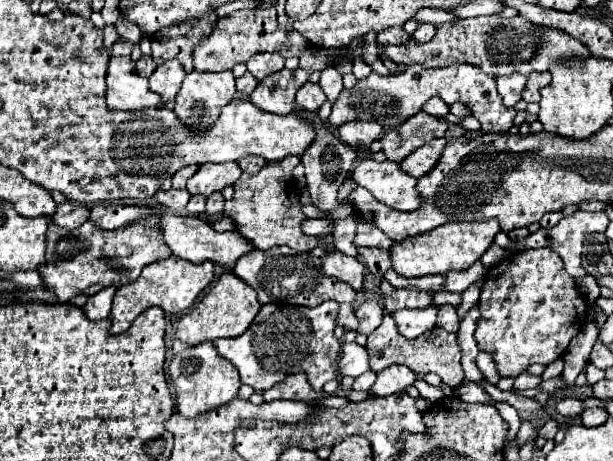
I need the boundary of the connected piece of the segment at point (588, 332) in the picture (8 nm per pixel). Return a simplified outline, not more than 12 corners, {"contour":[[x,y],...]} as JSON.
{"contour":[[585,324],[563,356],[569,388],[589,359],[597,328]]}

